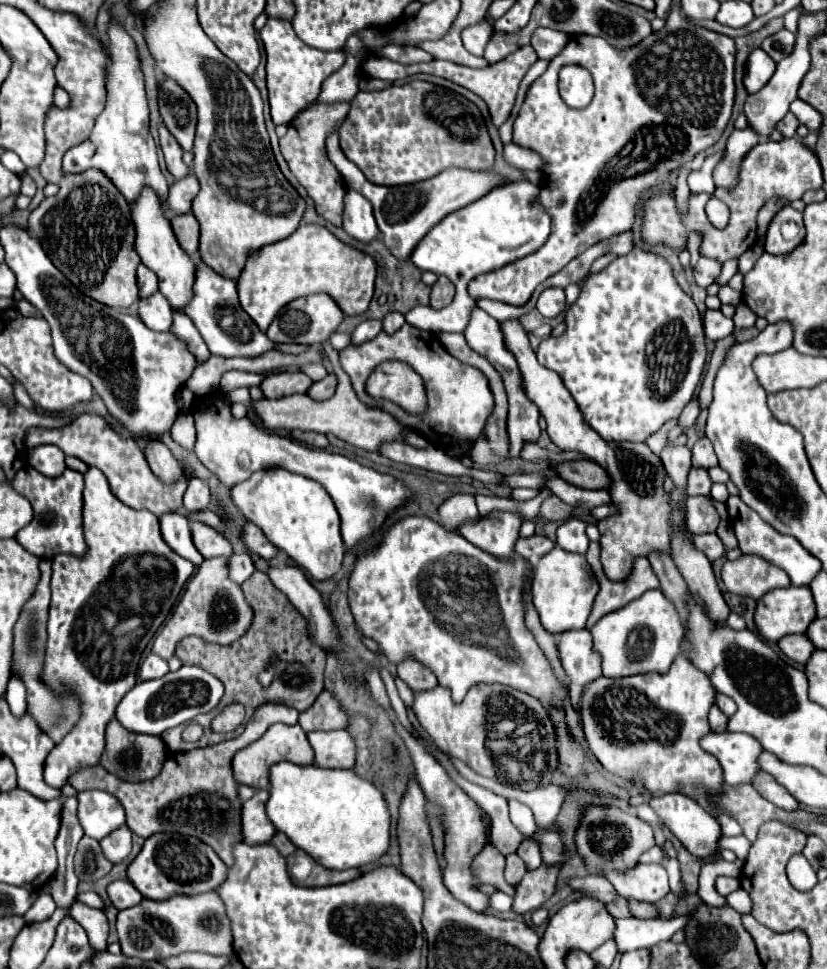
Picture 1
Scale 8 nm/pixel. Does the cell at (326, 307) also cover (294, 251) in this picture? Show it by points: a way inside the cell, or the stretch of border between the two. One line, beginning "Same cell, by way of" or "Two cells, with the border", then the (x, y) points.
Two cells, with the border (266, 333), (272, 320), (274, 320), (277, 313), (286, 304), (290, 304), (292, 300), (311, 296), (312, 294), (324, 293), (331, 296), (345, 317)

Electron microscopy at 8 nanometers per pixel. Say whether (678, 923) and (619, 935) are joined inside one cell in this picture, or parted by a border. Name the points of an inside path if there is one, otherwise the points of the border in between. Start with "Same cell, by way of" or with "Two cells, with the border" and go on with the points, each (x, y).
Same cell, by way of (649, 936)

